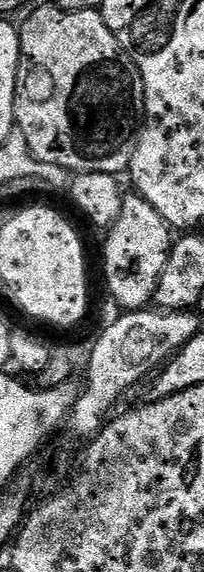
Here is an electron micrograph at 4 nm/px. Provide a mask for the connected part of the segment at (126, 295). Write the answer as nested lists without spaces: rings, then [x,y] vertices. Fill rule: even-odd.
[[[130,195],[122,200],[119,219],[109,226],[104,237],[105,250],[101,257],[105,260],[105,285],[110,295],[122,305],[122,310],[146,308],[156,298],[157,284],[173,248],[175,237],[171,227],[147,199]]]

